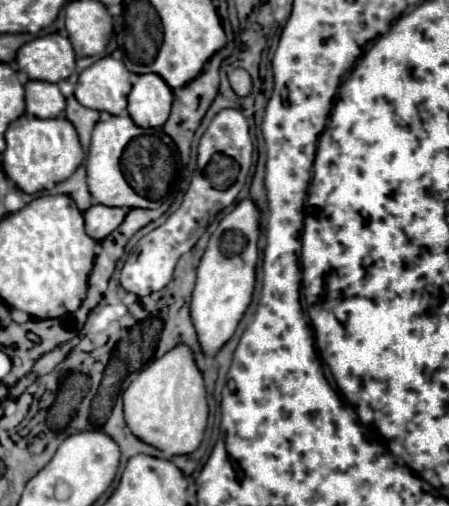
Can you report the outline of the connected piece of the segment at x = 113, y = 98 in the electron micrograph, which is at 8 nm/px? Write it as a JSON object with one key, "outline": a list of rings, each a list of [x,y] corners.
{"outline":[[[104,56],[78,76],[74,96],[86,108],[120,114],[132,88],[130,75],[123,61]]]}

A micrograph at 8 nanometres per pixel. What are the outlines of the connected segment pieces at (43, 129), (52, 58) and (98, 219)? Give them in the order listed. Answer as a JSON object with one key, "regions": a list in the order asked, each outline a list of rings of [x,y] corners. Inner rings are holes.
{"regions":[[[[28,114],[14,120],[6,130],[6,152],[2,154],[4,172],[26,194],[52,190],[58,182],[70,178],[84,160],[76,128],[66,118],[32,118]]],[[[52,34],[24,44],[16,62],[30,80],[58,82],[74,72],[74,50],[68,38]]],[[[100,204],[90,206],[84,212],[88,236],[98,242],[104,240],[112,230],[116,230],[122,224],[126,214],[128,214],[128,210],[124,210],[124,208],[108,208],[108,206],[100,206]]]]}

